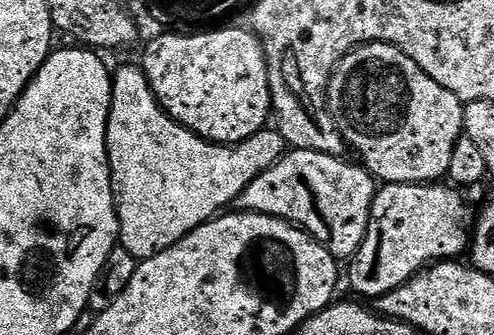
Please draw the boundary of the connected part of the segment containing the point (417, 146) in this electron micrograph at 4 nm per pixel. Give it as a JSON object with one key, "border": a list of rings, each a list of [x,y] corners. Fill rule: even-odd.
{"border":[[[363,43],[342,58],[334,66],[330,77],[330,88],[326,90],[326,102],[334,124],[342,133],[347,148],[359,155],[367,171],[382,183],[437,183],[448,176],[448,165],[452,165],[452,149],[464,132],[466,108],[444,85],[436,85],[410,55],[405,55],[390,43]]]}

